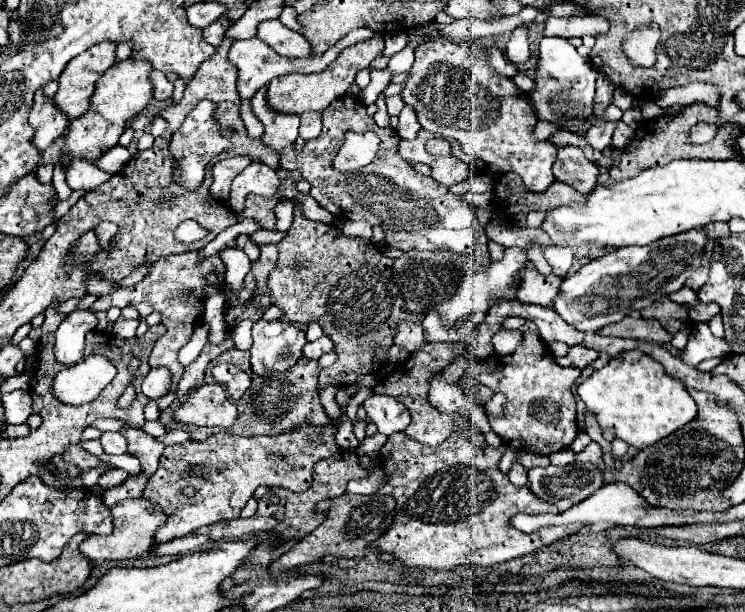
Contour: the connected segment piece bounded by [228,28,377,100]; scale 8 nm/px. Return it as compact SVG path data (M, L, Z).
M358 28L350 31L338 44L334 44L326 54L322 56L314 56L314 58L308 58L308 60L286 60L282 56L278 56L272 48L268 48L266 42L258 40L258 38L250 38L250 40L236 40L230 48L230 62L234 62L234 66L238 66L238 92L242 100L246 98L252 98L262 86L270 84L272 78L276 76L282 76L282 74L290 74L290 72L304 72L304 74L310 74L310 72L320 72L324 70L342 50L350 47L363 40L369 40L372 36L375 36L377 32L370 28Z

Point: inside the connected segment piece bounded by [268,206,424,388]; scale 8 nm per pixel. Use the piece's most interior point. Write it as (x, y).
(347, 287)

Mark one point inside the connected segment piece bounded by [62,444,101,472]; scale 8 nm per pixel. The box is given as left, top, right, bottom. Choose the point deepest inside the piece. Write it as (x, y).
(76, 454)

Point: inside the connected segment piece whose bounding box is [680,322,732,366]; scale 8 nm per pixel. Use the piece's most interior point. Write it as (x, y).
(703, 344)

